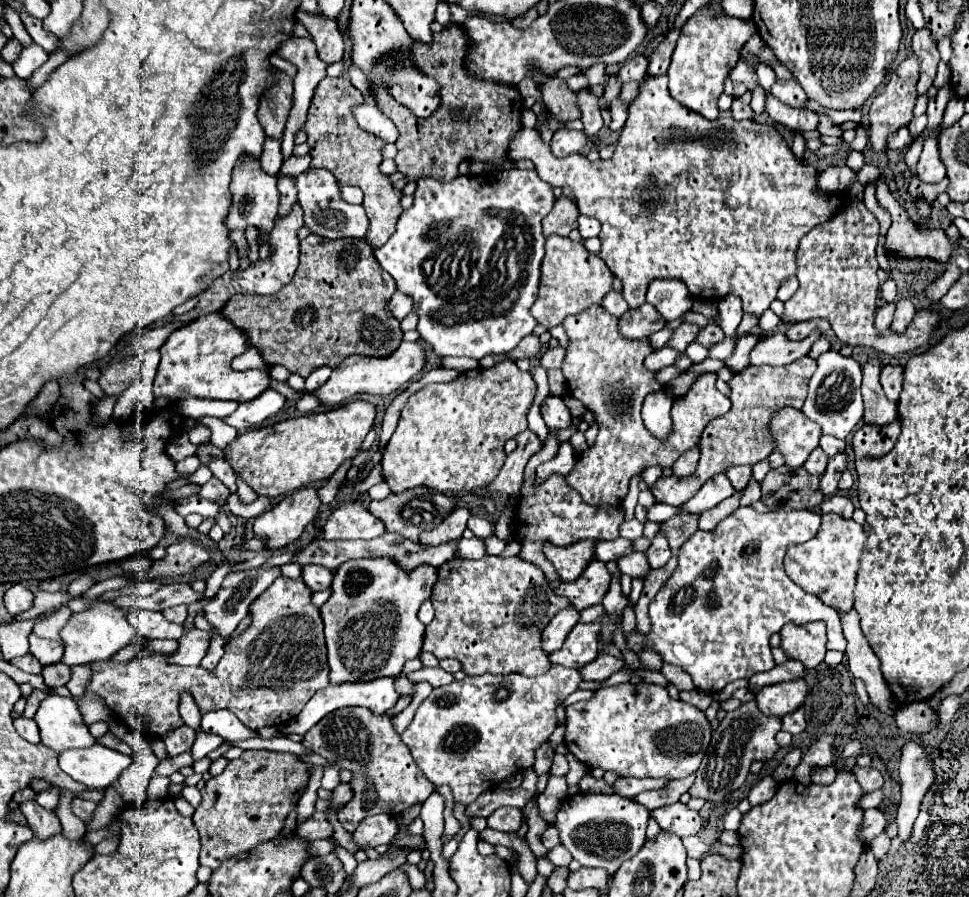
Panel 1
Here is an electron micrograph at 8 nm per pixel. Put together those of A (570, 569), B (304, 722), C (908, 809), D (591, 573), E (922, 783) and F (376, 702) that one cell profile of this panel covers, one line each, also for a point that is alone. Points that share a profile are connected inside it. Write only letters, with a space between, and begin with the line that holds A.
A
B F
C E
D

